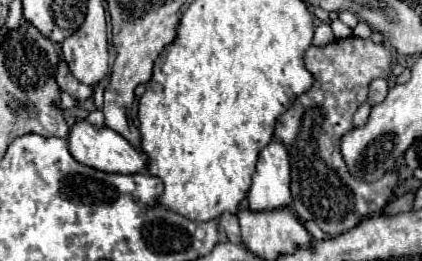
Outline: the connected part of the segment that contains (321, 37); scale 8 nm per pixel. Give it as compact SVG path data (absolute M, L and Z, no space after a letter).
M321 23L317 29L315 29L315 37L313 37L313 45L327 45L331 43L335 37L331 33L331 27L329 23Z

